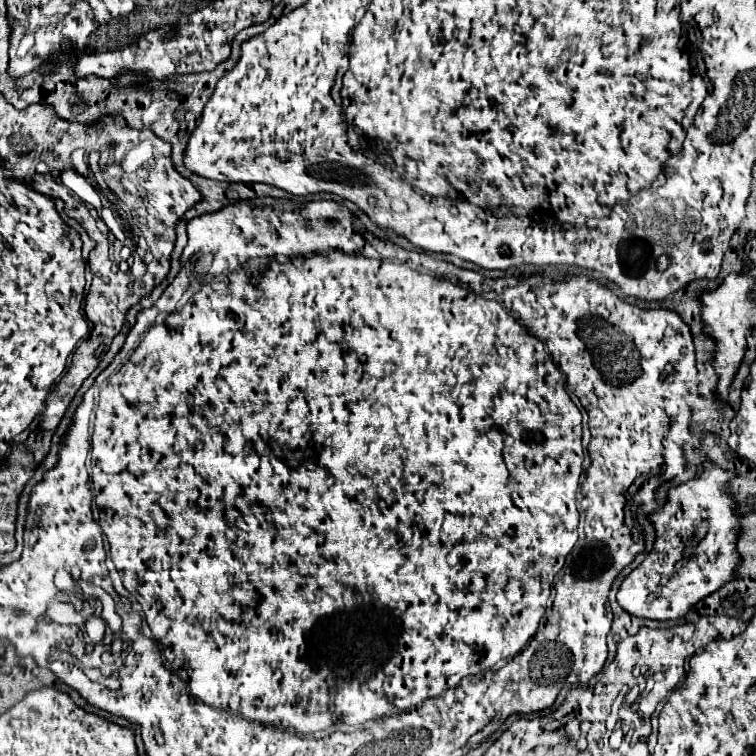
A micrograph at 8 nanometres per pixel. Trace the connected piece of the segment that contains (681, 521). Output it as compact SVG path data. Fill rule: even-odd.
M705 459L699 475L681 489L669 489L665 505L649 515L655 527L653 551L625 577L617 593L627 613L655 621L681 619L701 599L737 577L741 555L735 545L741 525L735 517L737 505L725 491L727 481L729 473Z

